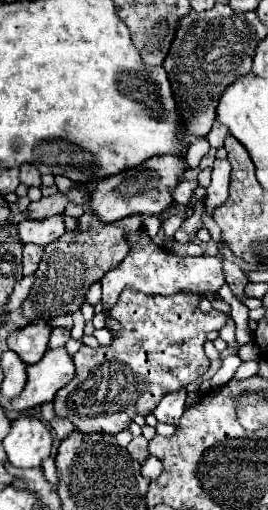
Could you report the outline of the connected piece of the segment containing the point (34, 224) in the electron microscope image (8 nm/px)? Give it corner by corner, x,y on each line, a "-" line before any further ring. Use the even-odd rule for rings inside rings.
63,214
43,218
43,220
23,220
19,224
19,238
21,242
33,242
39,246
47,246
65,234

